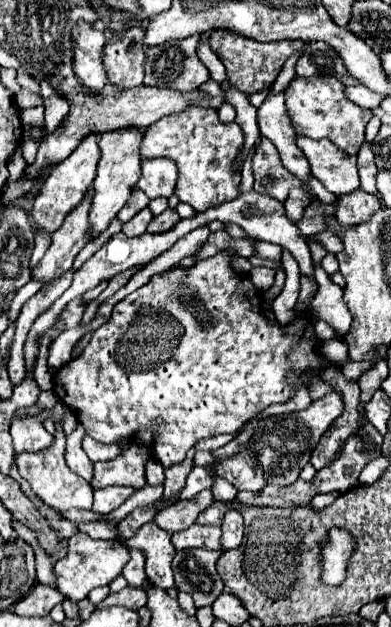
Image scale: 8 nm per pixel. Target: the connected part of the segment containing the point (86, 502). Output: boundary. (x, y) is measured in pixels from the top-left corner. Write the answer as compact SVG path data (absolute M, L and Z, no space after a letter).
M56 426L56 434L54 434L54 444L50 446L50 450L42 450L38 454L18 454L16 456L16 464L18 464L18 472L24 480L30 482L34 494L38 494L48 506L66 512L70 508L78 508L78 510L90 510L92 508L92 490L90 484L82 478L78 478L76 474L72 474L64 462L64 448L66 448L66 436L62 432L62 426Z

